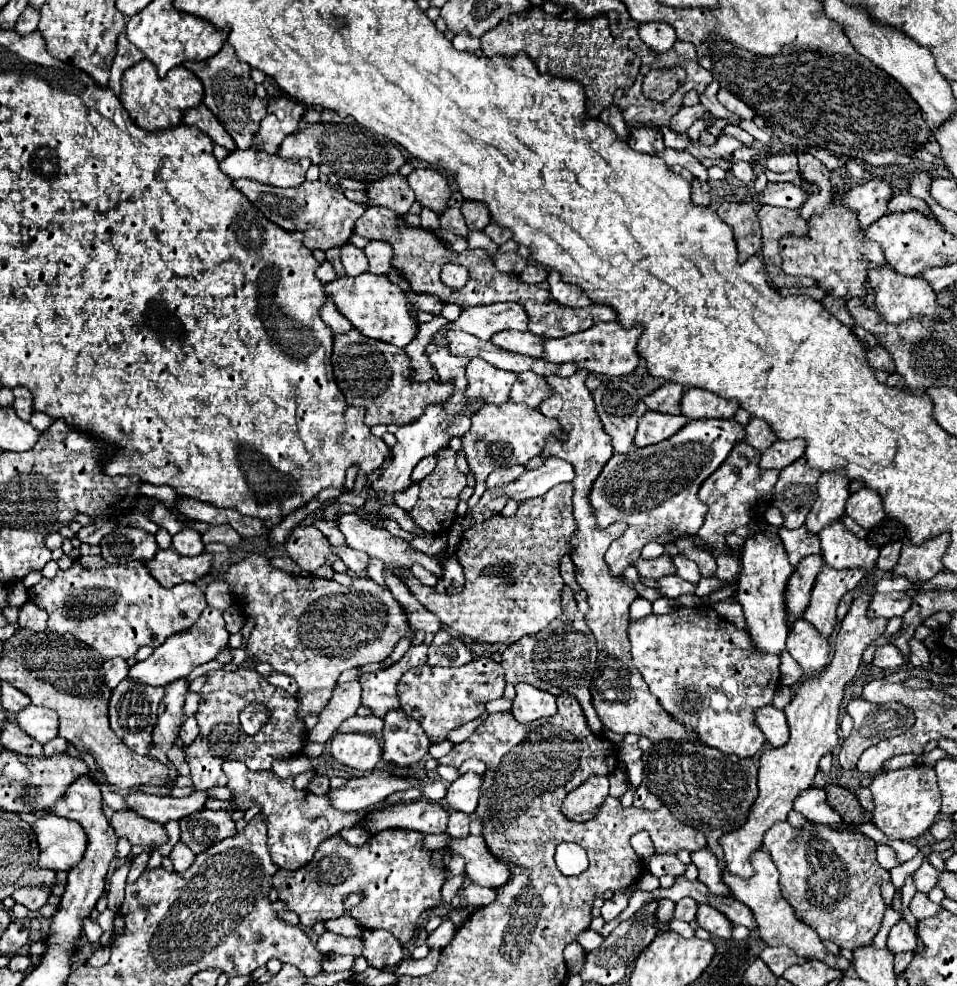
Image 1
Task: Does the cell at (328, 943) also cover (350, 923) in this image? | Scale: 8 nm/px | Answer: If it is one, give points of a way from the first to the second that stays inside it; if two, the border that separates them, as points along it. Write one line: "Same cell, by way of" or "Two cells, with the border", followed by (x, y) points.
Two cells, with the border (326, 931), (333, 932), (333, 934), (338, 934), (339, 936), (362, 937)

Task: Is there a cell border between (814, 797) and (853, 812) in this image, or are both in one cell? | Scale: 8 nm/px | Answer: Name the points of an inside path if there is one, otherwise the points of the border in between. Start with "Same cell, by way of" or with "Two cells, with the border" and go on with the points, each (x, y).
Two cells, with the border (823, 789), (825, 791), (826, 799), (829, 803), (829, 806), (833, 808), (835, 812), (838, 812), (841, 815), (841, 818), (844, 820), (844, 822)

